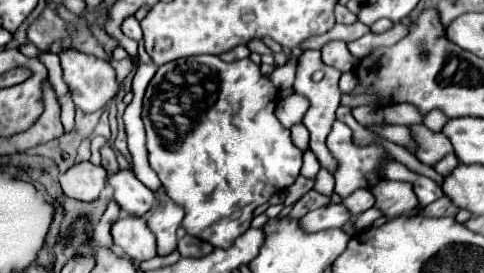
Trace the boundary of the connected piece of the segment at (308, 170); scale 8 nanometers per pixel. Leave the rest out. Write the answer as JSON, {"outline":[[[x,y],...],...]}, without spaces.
{"outline":[[[312,151],[304,153],[304,165],[302,165],[302,175],[306,179],[314,179],[316,173],[320,171],[320,163],[316,161],[316,155]]]}

